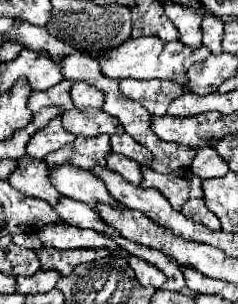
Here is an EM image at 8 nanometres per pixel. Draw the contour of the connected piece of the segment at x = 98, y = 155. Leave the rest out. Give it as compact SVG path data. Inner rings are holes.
M96 135L96 137L76 137L74 143L64 145L62 149L50 153L44 161L48 167L70 163L82 169L92 169L94 165L106 165L106 155L110 153L110 137Z

